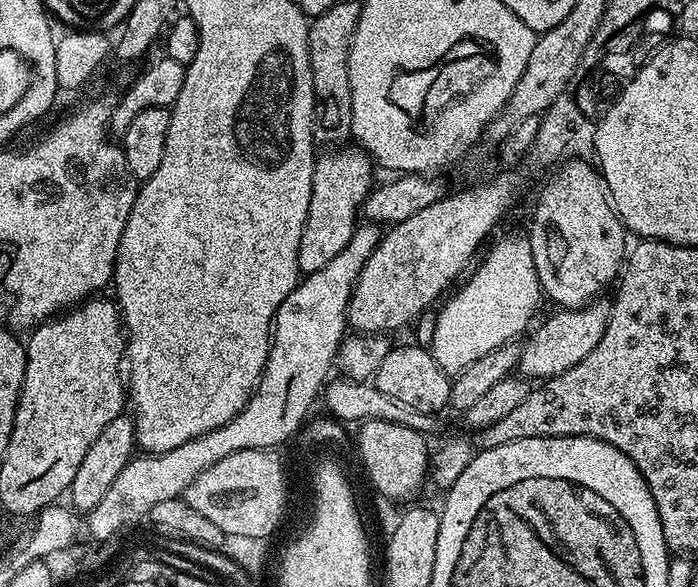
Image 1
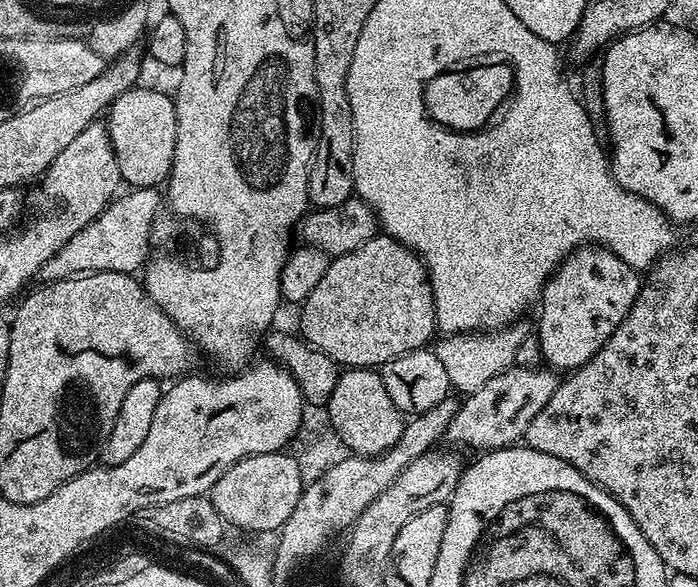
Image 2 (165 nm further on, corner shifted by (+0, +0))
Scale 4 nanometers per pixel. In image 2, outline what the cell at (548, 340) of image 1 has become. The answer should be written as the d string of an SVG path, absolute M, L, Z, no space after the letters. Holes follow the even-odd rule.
M547 366L540 368L507 368L502 374L494 374L486 386L478 386L478 390L467 393L457 407L454 418L446 433L449 445L465 444L473 448L476 454L494 452L497 448L506 448L523 441L526 426L530 426L534 414L550 402L558 383L558 376Z

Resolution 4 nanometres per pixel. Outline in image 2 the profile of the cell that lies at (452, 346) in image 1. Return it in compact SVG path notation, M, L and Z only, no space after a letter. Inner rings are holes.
M517 322L483 334L448 336L440 345L435 345L434 351L438 362L442 362L446 370L449 385L457 393L467 394L478 390L478 386L486 386L486 382L494 378L494 374L502 374L507 368L513 367L517 363L516 355L519 354L527 336L530 336L530 328L528 332L524 322Z

